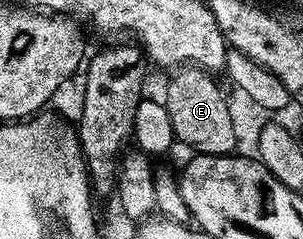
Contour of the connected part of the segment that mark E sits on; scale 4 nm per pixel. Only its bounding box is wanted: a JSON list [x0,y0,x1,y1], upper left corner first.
[164,64,238,155]

